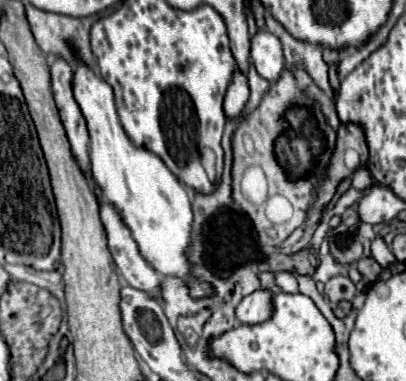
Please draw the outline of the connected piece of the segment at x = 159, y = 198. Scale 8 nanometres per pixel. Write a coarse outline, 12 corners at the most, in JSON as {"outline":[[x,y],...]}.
{"outline":[[84,61],[72,91],[92,177],[160,275],[190,275],[184,185],[118,119],[112,87]]}

